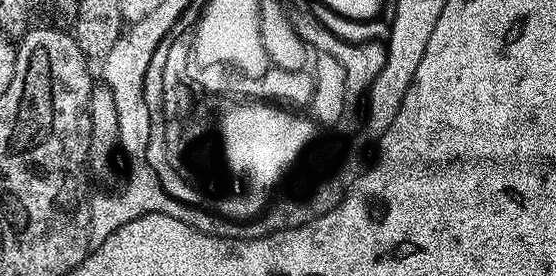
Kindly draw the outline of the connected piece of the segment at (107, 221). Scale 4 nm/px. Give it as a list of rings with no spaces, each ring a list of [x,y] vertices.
[[[151,18],[129,24],[121,33],[118,43],[114,43],[114,47],[110,47],[110,55],[106,55],[102,59],[102,65],[104,65],[103,84],[112,90],[114,107],[118,107],[118,135],[120,136],[118,145],[122,153],[124,149],[125,155],[128,156],[128,169],[132,174],[129,175],[128,182],[125,183],[121,193],[116,193],[113,197],[93,196],[91,198],[89,246],[95,247],[106,243],[106,239],[110,239],[110,235],[114,231],[118,231],[118,227],[130,223],[130,219],[138,219],[147,213],[174,215],[174,219],[182,219],[182,223],[203,233],[209,233],[215,237],[240,237],[245,241],[255,237],[265,237],[283,229],[293,229],[299,225],[305,225],[326,215],[326,211],[338,207],[338,203],[348,193],[348,189],[360,178],[362,172],[360,157],[353,159],[348,170],[340,173],[340,177],[337,177],[332,185],[325,185],[324,189],[320,189],[312,202],[280,205],[268,215],[267,220],[254,221],[247,226],[228,227],[228,221],[212,221],[212,217],[204,217],[204,214],[190,214],[190,210],[184,209],[184,205],[176,205],[176,201],[168,201],[168,197],[164,197],[164,193],[160,193],[160,185],[156,185],[156,177],[152,177],[152,169],[148,169],[148,165],[144,165],[144,141],[148,141],[148,113],[144,113],[144,105],[140,105],[140,91],[136,85],[136,79],[144,77],[144,65],[148,65],[148,53],[152,53],[152,49],[156,49],[156,36],[152,30],[150,31],[151,25]]]

